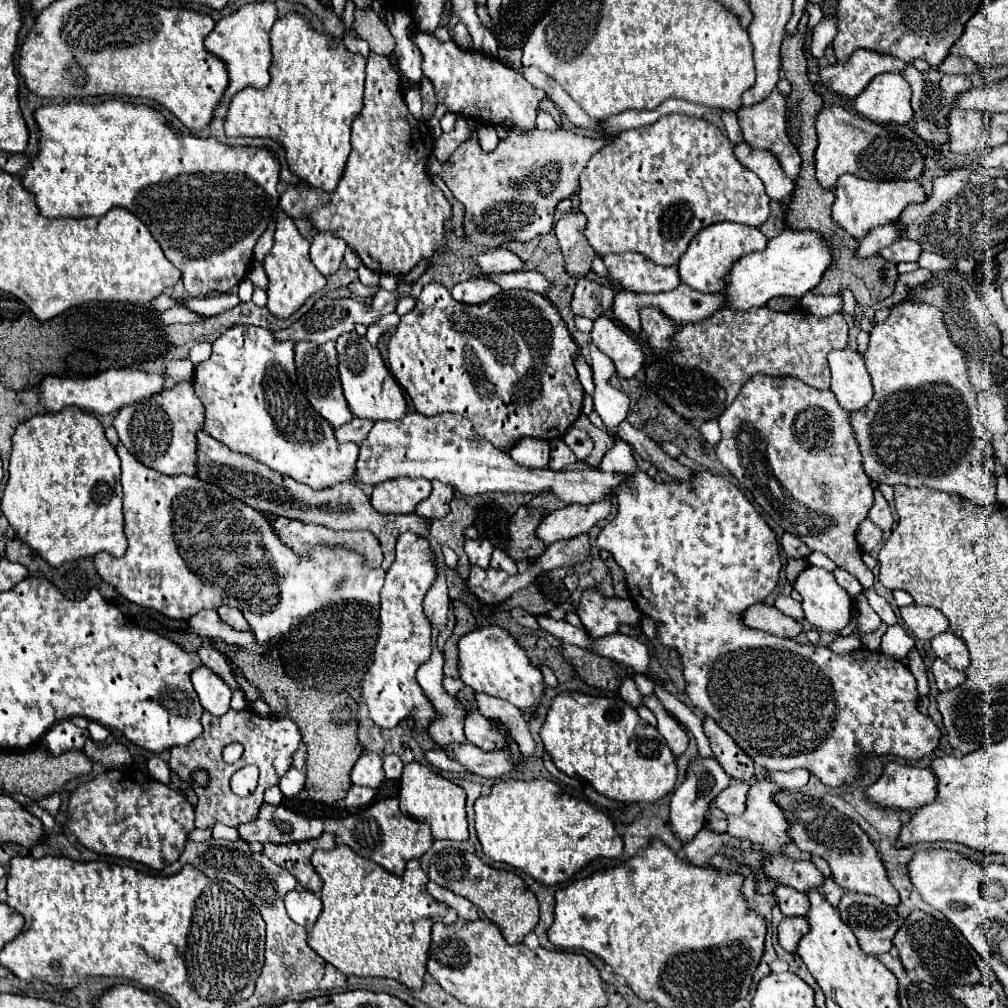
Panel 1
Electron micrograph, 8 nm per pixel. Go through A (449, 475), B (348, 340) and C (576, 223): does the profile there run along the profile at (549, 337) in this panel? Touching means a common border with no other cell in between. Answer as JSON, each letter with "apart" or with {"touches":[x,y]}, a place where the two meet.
{"A":{"touches":[470,423]},"B":{"touches":[395,378]},"C":"apart"}

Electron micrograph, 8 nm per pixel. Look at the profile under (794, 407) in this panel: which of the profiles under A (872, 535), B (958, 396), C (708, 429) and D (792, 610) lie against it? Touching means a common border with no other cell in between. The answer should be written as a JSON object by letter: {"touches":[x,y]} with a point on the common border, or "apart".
{"A":{"touches":[855,535]},"B":{"touches":[860,451]},"C":{"touches":[720,431]},"D":"apart"}

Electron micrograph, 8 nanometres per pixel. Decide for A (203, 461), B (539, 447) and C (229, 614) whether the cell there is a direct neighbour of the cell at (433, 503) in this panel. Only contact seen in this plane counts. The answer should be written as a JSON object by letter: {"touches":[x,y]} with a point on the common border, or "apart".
{"A":{"touches":[421,516]},"B":"apart","C":"apart"}

